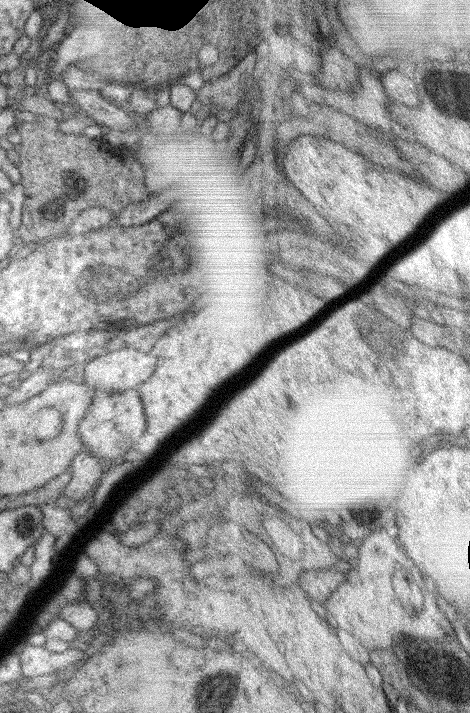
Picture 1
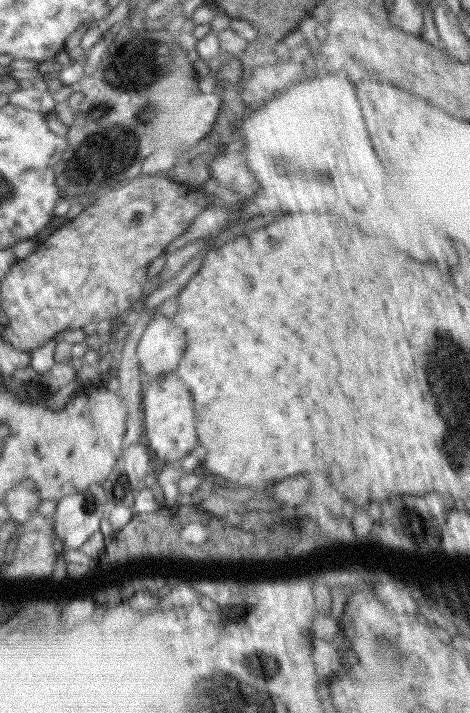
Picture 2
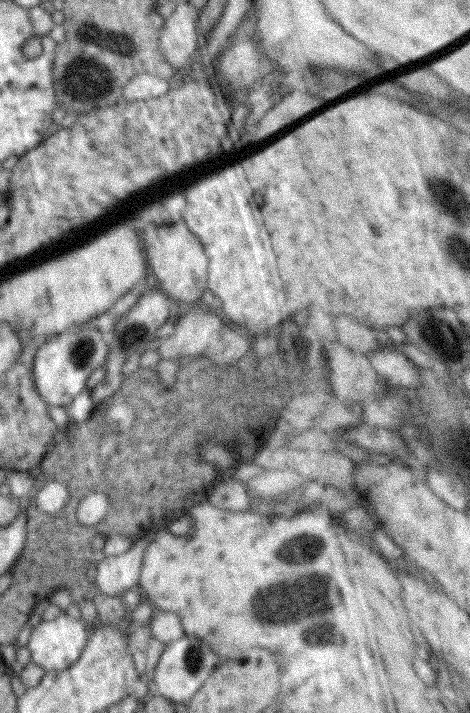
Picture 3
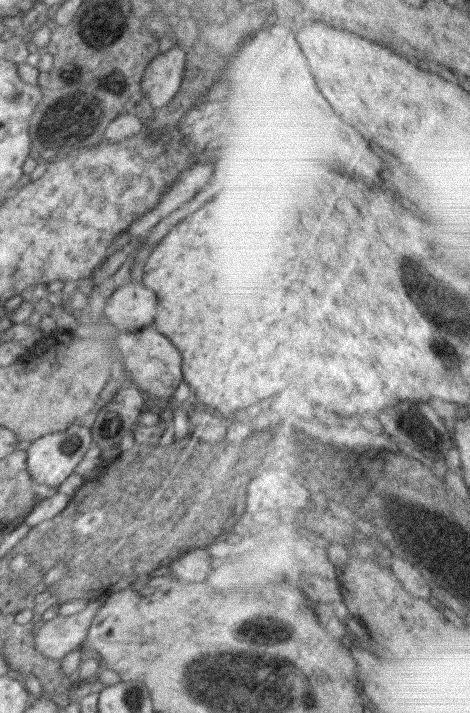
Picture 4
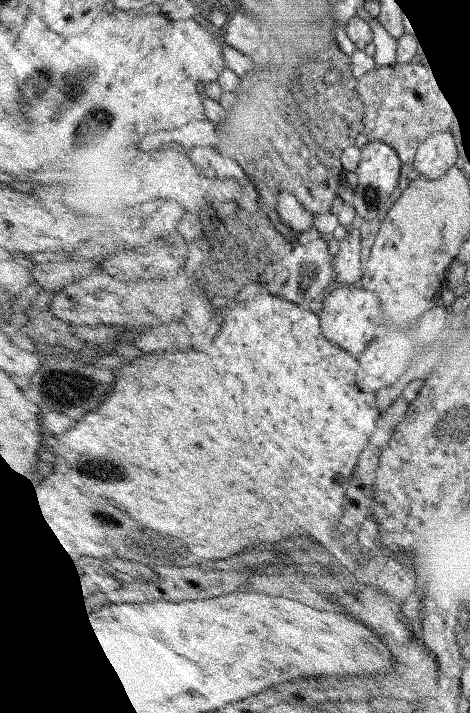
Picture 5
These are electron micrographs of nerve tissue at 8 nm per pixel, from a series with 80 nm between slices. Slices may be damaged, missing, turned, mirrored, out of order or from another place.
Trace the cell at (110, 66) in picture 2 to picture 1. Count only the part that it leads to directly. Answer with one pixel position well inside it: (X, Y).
(61, 171)

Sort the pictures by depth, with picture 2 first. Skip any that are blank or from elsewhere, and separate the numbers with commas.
2, 4, 3, 5, 1

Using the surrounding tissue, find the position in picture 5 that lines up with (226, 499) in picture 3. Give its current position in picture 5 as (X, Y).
(186, 135)

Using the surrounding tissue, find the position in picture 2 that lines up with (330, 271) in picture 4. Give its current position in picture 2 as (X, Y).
(358, 353)

